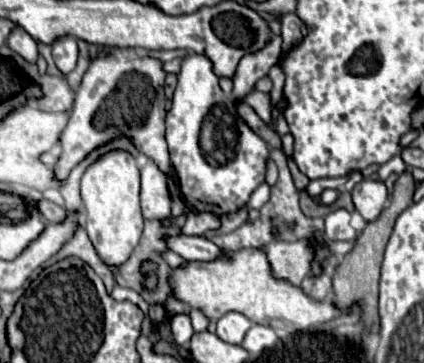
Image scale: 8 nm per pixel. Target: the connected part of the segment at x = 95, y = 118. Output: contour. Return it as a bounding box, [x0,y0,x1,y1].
[53,46,171,182]

